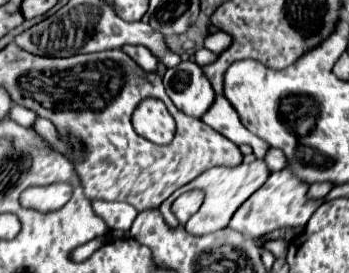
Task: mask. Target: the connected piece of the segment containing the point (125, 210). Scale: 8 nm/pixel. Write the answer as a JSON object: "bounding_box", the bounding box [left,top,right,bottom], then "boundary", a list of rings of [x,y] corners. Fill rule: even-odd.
{"bounding_box":[93,201,137,231],"boundary":[[[93,201],[93,211],[107,223],[109,229],[129,231],[137,209],[129,203],[105,203],[105,201]]]}

